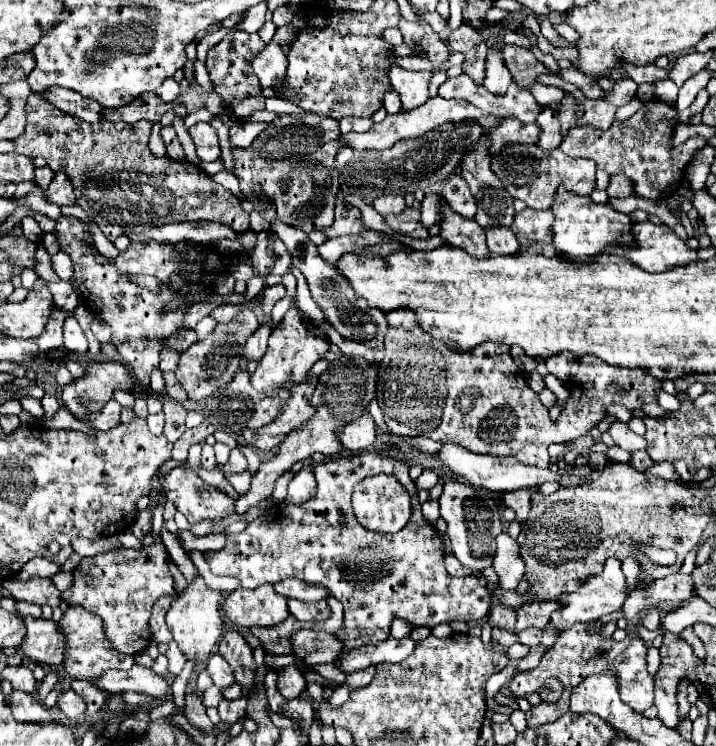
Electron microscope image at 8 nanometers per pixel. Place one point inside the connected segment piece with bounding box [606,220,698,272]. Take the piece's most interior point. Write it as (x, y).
(657, 248)

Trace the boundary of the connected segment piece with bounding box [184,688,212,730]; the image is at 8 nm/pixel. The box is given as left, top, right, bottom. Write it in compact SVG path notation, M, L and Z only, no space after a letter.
M186 688L186 708L184 708L184 714L186 714L186 718L188 718L188 722L192 726L202 728L202 730L210 730L212 728L212 722L206 716L202 698L194 690L190 690L190 688Z

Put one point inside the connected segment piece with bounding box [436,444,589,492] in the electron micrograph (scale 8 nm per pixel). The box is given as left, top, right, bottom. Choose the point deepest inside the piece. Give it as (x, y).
(499, 474)

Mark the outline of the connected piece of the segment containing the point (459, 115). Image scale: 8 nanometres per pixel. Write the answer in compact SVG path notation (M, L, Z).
M440 96L436 98L428 98L426 104L406 112L406 114L388 114L384 122L380 124L374 124L368 132L350 132L350 134L342 134L338 140L344 144L344 146L354 146L356 150L386 150L386 148L392 148L398 140L406 140L406 138L418 138L418 136L424 136L428 130L434 130L434 128L440 128L442 124L446 122L462 122L462 120L468 120L468 118L474 118L476 122L480 122L484 128L490 128L494 122L494 116L486 116L482 110L474 108L472 104L462 104L462 102L456 102L456 100L442 100Z

